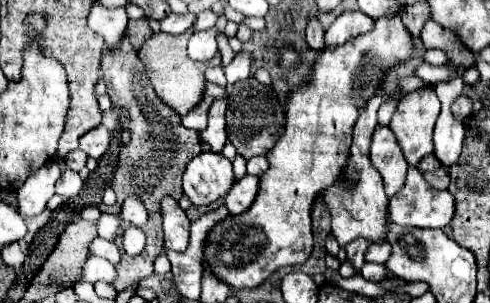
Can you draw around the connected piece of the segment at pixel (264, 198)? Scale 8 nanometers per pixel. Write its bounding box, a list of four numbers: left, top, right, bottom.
[205,17,411,287]

